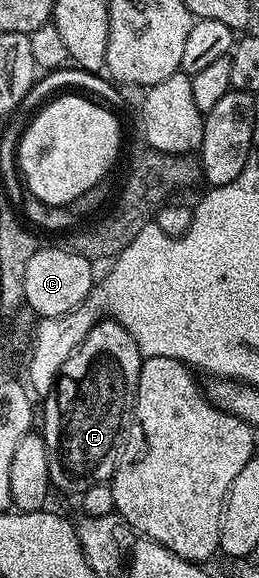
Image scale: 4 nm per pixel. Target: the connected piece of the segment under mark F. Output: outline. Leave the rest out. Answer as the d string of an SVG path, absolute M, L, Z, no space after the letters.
M114 318L100 319L98 324L91 327L86 338L69 353L63 369L55 379L51 395L42 401L41 435L47 447L49 478L56 489L81 494L89 486L106 481L114 473L120 455L119 435L123 432L123 423L126 420L128 423L135 406L140 363L141 353L137 342L133 342L127 327Z

